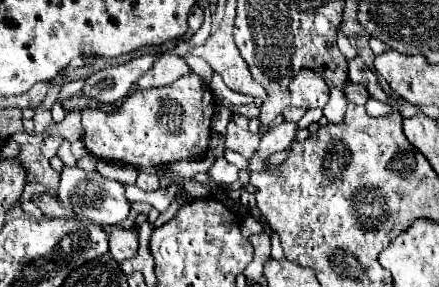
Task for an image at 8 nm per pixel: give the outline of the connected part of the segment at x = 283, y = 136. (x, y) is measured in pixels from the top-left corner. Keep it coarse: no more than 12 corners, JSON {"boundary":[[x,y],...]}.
{"boundary":[[281,122],[260,140],[249,161],[250,171],[260,171],[264,160],[285,150],[297,134],[295,122]]}

